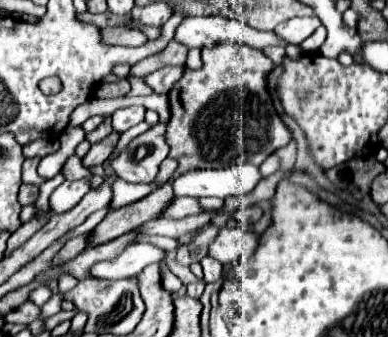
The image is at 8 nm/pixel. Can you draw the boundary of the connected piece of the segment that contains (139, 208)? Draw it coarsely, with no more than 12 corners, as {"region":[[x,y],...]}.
{"region":[[171,180],[153,194],[109,212],[91,248],[157,218],[173,200]]}

